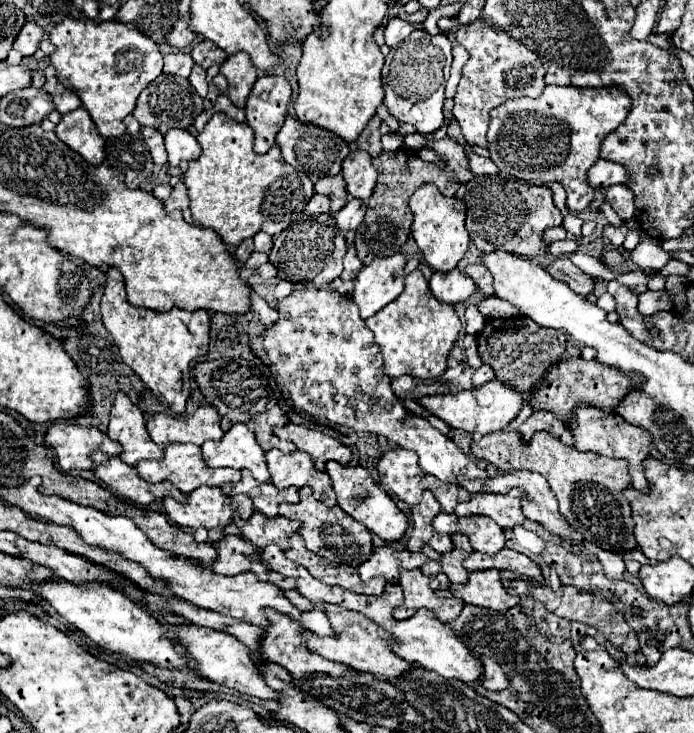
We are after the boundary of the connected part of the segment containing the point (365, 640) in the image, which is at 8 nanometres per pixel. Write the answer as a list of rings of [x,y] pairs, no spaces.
[[[285,590],[283,594],[287,594],[291,604],[295,604],[297,608],[303,608],[303,610],[307,610],[307,608],[325,608],[327,618],[331,620],[331,626],[335,628],[335,636],[315,636],[313,632],[303,630],[301,640],[303,640],[303,644],[307,644],[307,648],[311,652],[315,652],[315,654],[319,654],[319,656],[323,656],[327,660],[347,664],[349,668],[355,668],[355,670],[361,670],[361,672],[371,672],[371,674],[383,676],[383,678],[399,678],[401,672],[407,672],[411,668],[409,662],[395,656],[393,650],[389,648],[389,644],[387,644],[389,634],[383,628],[379,628],[377,624],[373,624],[369,618],[365,618],[363,614],[343,610],[343,608],[339,608],[335,604],[307,602],[297,590]]]

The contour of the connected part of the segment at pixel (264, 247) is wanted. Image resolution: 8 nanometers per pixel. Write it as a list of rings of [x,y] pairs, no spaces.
[[[259,232],[253,236],[253,244],[255,244],[255,250],[259,252],[269,252],[271,250],[271,244],[273,244],[273,238],[267,236],[265,232]]]

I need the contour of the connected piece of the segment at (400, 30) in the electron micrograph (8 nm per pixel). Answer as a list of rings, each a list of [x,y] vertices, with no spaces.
[[[399,16],[397,18],[391,18],[385,24],[385,44],[387,46],[397,46],[411,32],[413,32],[413,24],[409,24],[407,20],[401,20]]]

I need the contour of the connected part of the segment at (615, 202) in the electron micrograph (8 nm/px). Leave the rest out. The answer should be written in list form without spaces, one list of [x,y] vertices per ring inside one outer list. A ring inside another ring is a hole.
[[[613,184],[607,188],[605,200],[611,204],[611,208],[621,216],[621,220],[629,220],[635,214],[635,204],[633,204],[633,192],[625,184]]]

